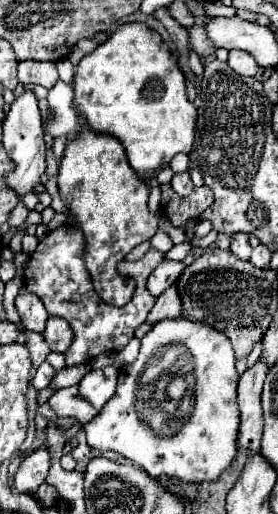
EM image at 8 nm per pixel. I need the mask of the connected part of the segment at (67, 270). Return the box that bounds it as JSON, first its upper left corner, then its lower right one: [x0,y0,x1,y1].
[24,224,164,366]

